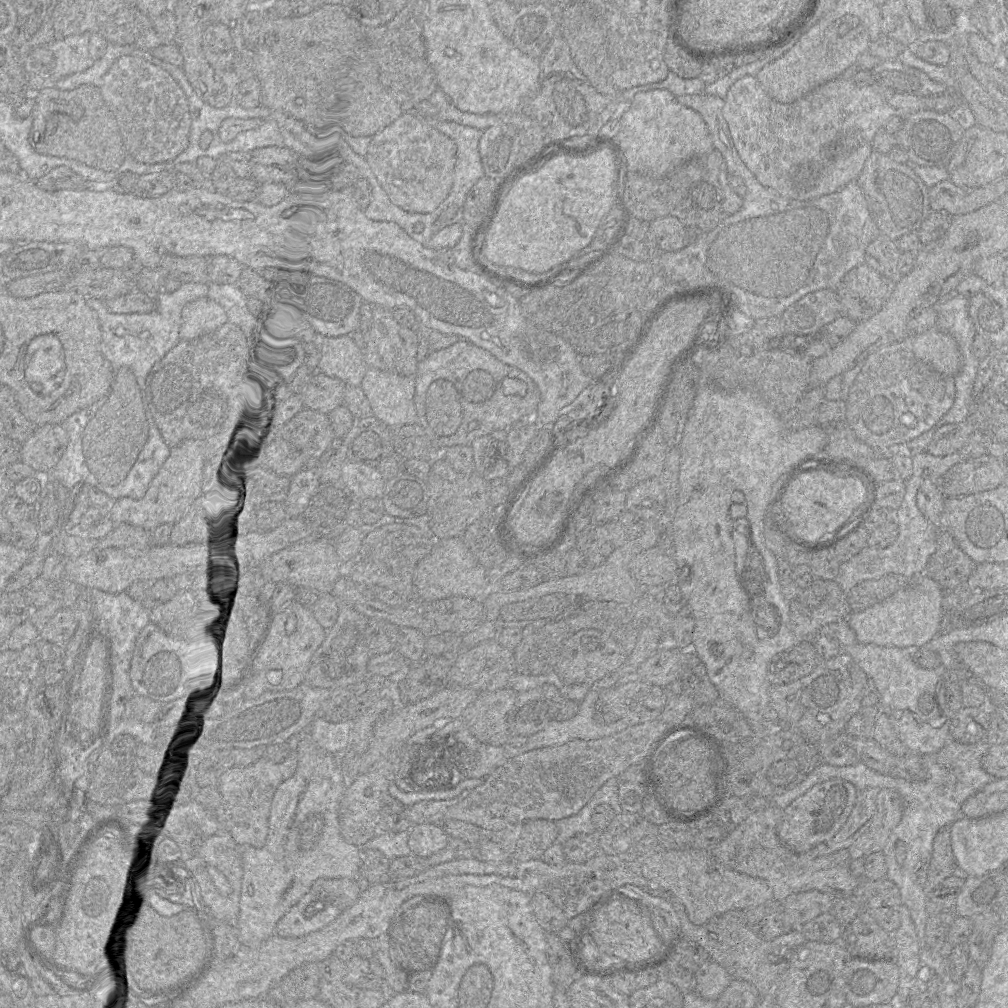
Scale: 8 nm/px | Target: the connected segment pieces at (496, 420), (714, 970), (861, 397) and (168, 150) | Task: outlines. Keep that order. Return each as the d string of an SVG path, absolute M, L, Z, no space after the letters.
M461 339L460 341L441 350L430 351L424 360L418 362L417 371L414 378L414 404L417 413L417 423L424 428L427 435L431 439L431 442L435 447L436 454L440 454L441 451L451 446L471 445L471 443L478 437L490 434L497 430L508 430L520 420L532 419L540 402L540 390L536 383L525 372L514 366L501 362L489 351L472 344L466 339Z
M709 959L694 972L693 991L705 999L717 1001L731 980L725 968Z
M912 336L870 354L846 398L845 423L855 436L890 460L902 446L932 429L955 400L955 380L919 360L912 350Z
M124 55L103 78L102 96L115 115L130 156L148 164L174 160L189 145L192 118L188 99L164 69L140 57Z

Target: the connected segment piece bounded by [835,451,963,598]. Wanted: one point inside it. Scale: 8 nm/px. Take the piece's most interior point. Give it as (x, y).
(909, 554)

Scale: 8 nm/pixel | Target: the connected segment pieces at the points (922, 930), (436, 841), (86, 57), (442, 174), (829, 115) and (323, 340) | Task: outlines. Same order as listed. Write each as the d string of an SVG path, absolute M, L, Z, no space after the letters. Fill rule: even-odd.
M950 738L939 751L922 756L924 767L927 770L927 778L920 781L883 775L862 762L850 766L832 766L821 763L795 788L769 798L770 806L786 809L795 799L807 793L815 785L833 778L840 778L852 783L858 792L875 787L896 790L903 800L903 815L899 824L892 830L882 850L887 864L886 878L894 882L899 888L902 904L910 912L922 949L927 947L926 925L930 915L927 912L928 897L925 894L925 882L933 853L934 838L941 828L951 826L965 817L963 804L966 799L994 779L981 766L981 759L990 746L987 741L962 744ZM898 841L902 841L907 848L907 856L902 864L899 864L895 857L895 847Z
M421 823L412 825L409 829L408 846L412 855L428 858L443 849L449 836L438 824Z
M86 32L68 36L48 45L55 57L53 68L49 69L48 83L55 86L59 79L83 72L94 64L95 61L89 53L91 36L92 33Z
M415 112L403 113L395 122L374 135L365 161L396 206L407 212L430 213L447 198L453 185L457 146L436 129L434 120Z
M746 75L738 79L728 90L724 100L723 116L726 120L736 150L747 166L754 174L757 180L765 187L772 188L782 196L795 200L810 200L823 195L834 193L843 188L849 182L856 180L861 173L865 161L870 156L872 150L872 141L876 133L883 128L884 123L893 116L899 116L905 119L907 116L921 110L927 109L926 97L919 97L909 94L894 93L878 85L858 86L851 79L836 78L828 81L811 92L806 94L791 104L782 104L773 100L762 88L756 76Z
M351 335L316 337L316 372L360 386L368 369Z

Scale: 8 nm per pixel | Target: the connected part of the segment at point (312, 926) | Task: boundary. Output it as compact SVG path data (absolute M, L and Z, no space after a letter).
M311 891L302 896L278 921L274 934L282 938L302 937L321 930L342 912L331 904L324 904L322 910L311 916L316 901L318 898Z

